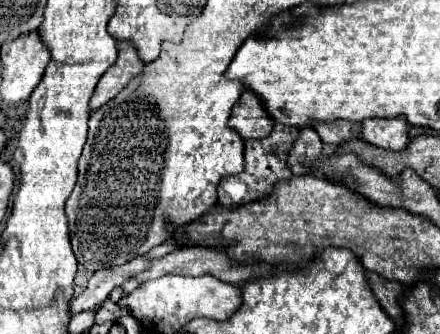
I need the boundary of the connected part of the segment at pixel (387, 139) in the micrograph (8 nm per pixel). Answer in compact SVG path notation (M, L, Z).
M404 117L394 119L366 119L362 123L364 141L390 151L402 151L408 145L410 125Z

